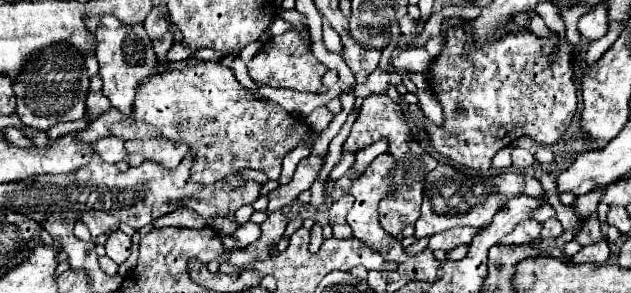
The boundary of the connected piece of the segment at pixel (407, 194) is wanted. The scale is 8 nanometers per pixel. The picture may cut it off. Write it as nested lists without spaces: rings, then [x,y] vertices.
[[[371,94],[369,98],[363,100],[361,106],[361,114],[355,120],[351,134],[345,142],[345,150],[359,150],[359,148],[367,148],[373,142],[377,142],[379,138],[387,136],[389,138],[389,154],[395,156],[395,160],[399,162],[395,174],[393,174],[393,182],[395,182],[395,194],[387,196],[387,200],[381,200],[379,204],[379,220],[381,226],[385,228],[385,232],[389,236],[399,236],[403,230],[403,224],[415,224],[415,220],[419,218],[419,206],[421,206],[421,194],[423,194],[423,182],[427,172],[431,172],[437,166],[437,160],[419,146],[419,142],[415,142],[413,138],[409,138],[409,126],[407,120],[403,116],[401,106],[397,106],[397,102],[393,100],[383,100],[385,96],[379,94]]]

